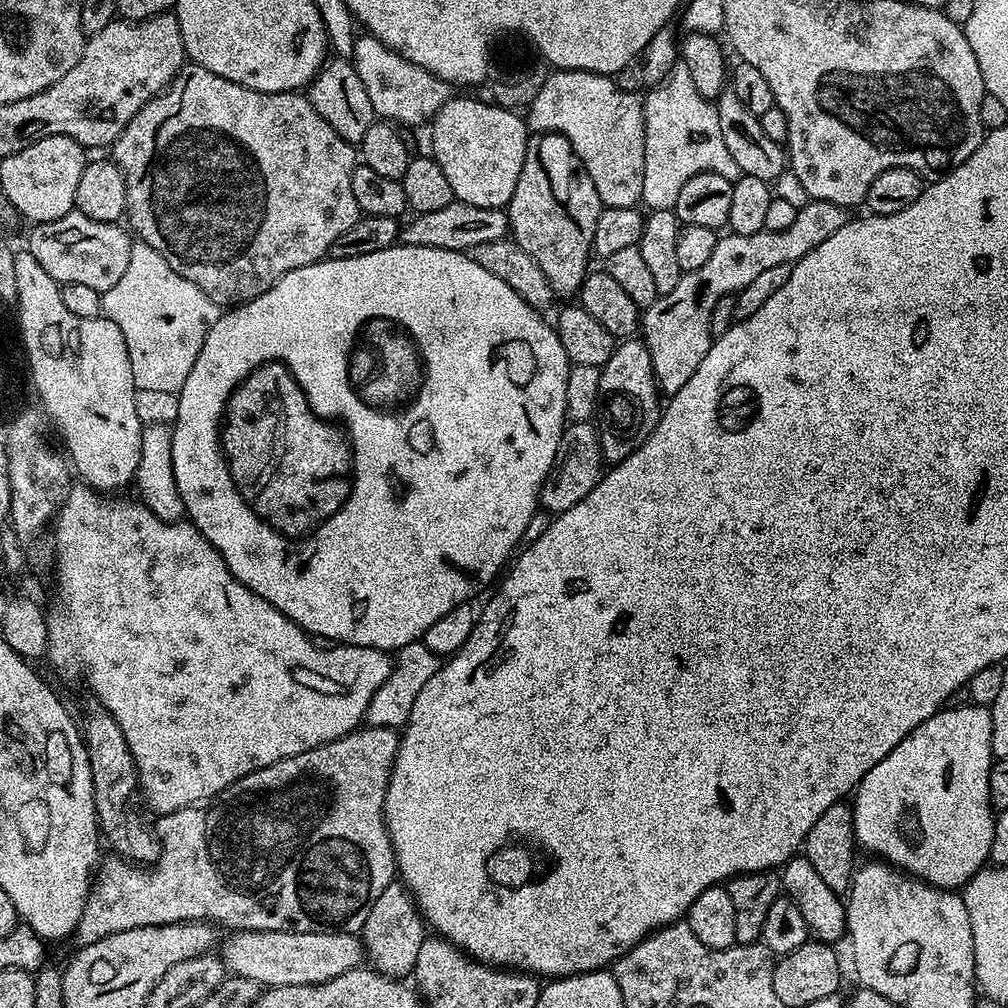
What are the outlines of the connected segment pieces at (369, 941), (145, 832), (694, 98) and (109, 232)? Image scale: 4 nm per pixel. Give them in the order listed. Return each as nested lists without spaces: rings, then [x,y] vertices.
[[[394,882],[378,894],[378,902],[374,902],[374,906],[370,906],[370,914],[366,914],[362,943],[367,963],[384,976],[411,977],[415,973],[418,950],[422,950],[425,935],[426,921],[420,915],[415,898],[404,883]]]
[[[97,710],[82,720],[84,745],[90,758],[90,770],[94,782],[94,806],[96,819],[100,821],[100,831],[105,841],[112,843],[111,851],[126,860],[141,866],[155,865],[160,857],[160,842],[155,831],[144,821],[144,816],[132,805],[132,799],[138,796],[138,777],[136,759],[132,757],[130,746],[122,726],[109,712]]]
[[[683,62],[677,63],[676,69],[663,84],[655,85],[649,92],[652,93],[643,97],[646,162],[640,199],[645,209],[675,209],[682,186],[686,186],[686,182],[699,172],[722,174],[722,178],[733,182],[742,175],[738,162],[734,162],[734,158],[730,158],[730,150],[726,150],[726,142],[722,142],[722,126],[718,126],[715,103],[698,94],[698,90],[694,90],[694,82],[690,82],[690,74]]]
[[[73,210],[62,218],[54,218],[54,222],[35,225],[28,236],[26,250],[31,256],[38,258],[42,270],[46,270],[46,274],[50,274],[50,278],[54,278],[57,284],[79,282],[103,294],[110,290],[110,286],[114,286],[114,282],[118,282],[118,278],[122,278],[130,262],[134,240],[120,227],[119,223],[98,222]]]

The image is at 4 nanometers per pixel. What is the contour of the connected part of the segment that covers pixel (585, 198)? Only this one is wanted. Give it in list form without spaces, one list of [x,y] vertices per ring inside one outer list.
[[[561,132],[529,135],[522,174],[506,205],[511,239],[530,254],[560,298],[575,297],[580,291],[590,268],[588,256],[593,255],[594,226],[602,207],[584,165]]]

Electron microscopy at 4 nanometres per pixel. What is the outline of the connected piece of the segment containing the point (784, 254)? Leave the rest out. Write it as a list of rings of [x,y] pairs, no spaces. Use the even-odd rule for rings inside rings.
[[[809,199],[797,211],[794,223],[786,230],[721,235],[710,259],[703,266],[698,266],[698,270],[693,272],[683,273],[678,286],[674,286],[670,294],[657,295],[656,301],[643,309],[642,339],[650,350],[650,362],[654,366],[661,393],[665,397],[678,394],[678,390],[682,390],[682,386],[686,386],[687,380],[693,376],[694,370],[698,370],[702,358],[706,358],[706,350],[710,350],[714,339],[708,330],[708,319],[718,298],[741,292],[769,266],[795,264],[803,256],[810,254],[814,246],[822,246],[822,242],[826,242],[830,234],[842,230],[849,219],[849,213],[842,206],[834,206],[834,202]]]

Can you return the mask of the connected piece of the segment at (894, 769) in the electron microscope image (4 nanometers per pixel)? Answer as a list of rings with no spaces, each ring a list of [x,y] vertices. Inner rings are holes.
[[[979,704],[960,708],[945,707],[922,722],[878,766],[860,779],[850,800],[856,843],[873,852],[873,857],[924,880],[935,888],[963,889],[974,874],[989,863],[996,829],[996,816],[990,798],[992,755],[992,714]]]

